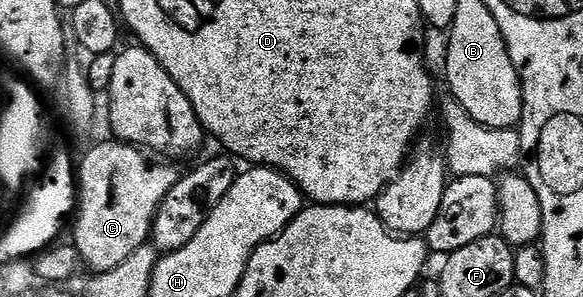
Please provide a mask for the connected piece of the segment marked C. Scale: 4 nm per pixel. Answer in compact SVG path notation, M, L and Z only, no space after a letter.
M108 139L89 149L79 161L79 196L71 244L81 256L82 266L94 274L106 273L123 259L135 255L150 240L159 203L175 187L179 176L174 162L150 155L136 145Z

